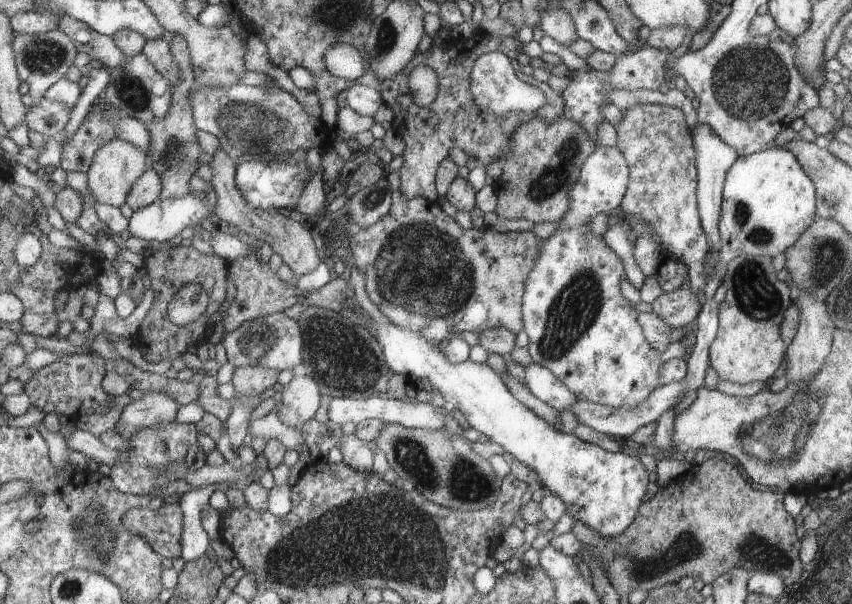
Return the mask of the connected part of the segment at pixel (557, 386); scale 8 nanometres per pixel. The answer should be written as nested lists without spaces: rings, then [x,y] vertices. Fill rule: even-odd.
[[[530,362],[524,368],[524,385],[535,398],[550,404],[558,412],[564,411],[566,406],[572,406],[578,400],[550,370],[536,362]]]

